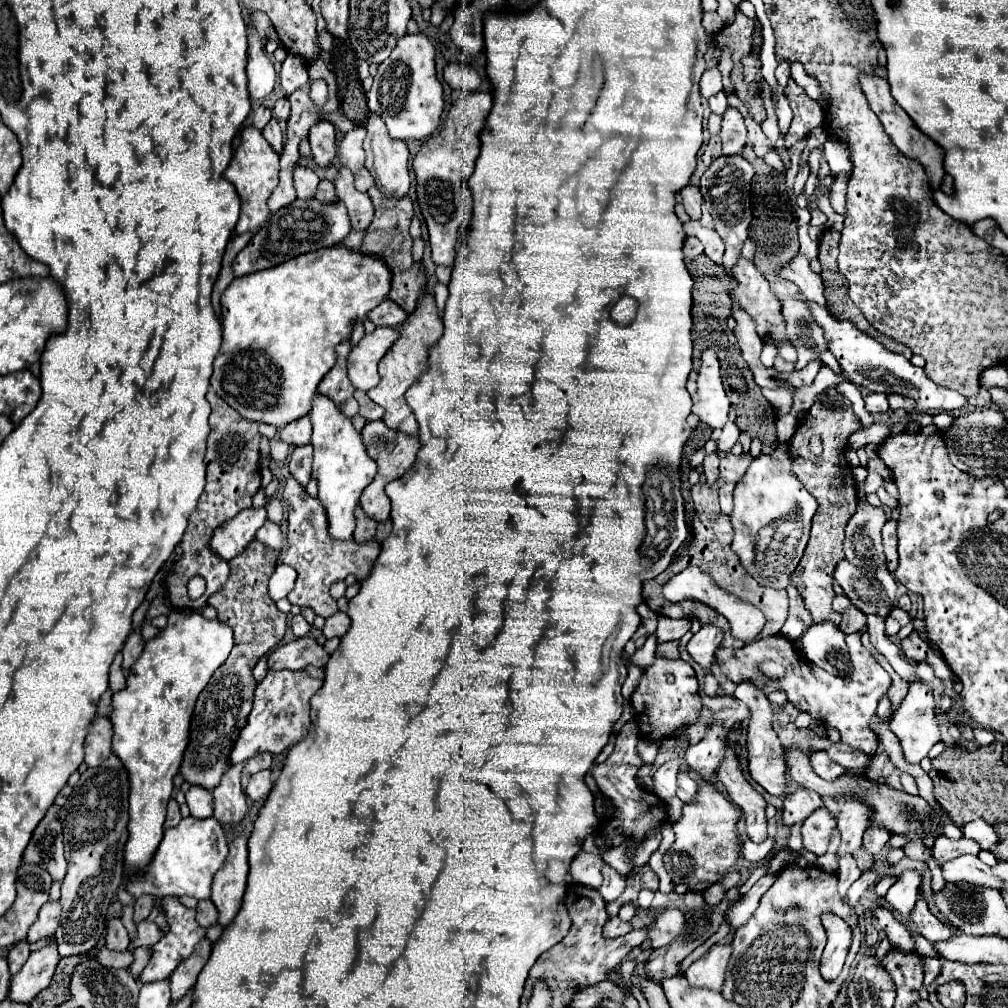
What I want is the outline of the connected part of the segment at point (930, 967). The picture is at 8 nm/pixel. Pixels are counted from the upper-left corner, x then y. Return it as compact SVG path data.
M924 956L924 976L926 976L924 986L930 986L930 984L934 982L934 978L936 978L938 972L940 972L940 968L942 968L942 960L940 960L940 958Z

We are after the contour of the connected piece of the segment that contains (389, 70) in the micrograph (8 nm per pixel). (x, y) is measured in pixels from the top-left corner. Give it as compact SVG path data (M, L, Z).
M422 32L404 34L396 42L392 54L378 66L374 84L368 92L368 108L386 122L388 134L392 138L424 140L438 130L442 122L444 100L442 100L442 84L436 76L434 54L436 54L434 46Z

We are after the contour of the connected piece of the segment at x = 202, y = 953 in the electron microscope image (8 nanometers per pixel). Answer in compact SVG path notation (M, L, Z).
M208 938L200 940L200 944L196 944L196 952L192 952L192 956L188 960L184 960L170 976L172 980L172 1000L180 1000L194 984L196 984L196 978L200 974L200 970L204 968L208 956L210 956L210 948L212 948L212 942Z

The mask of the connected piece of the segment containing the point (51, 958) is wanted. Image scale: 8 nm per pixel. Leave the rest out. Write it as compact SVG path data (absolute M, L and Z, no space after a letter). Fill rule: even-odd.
M52 936L50 942L44 948L32 952L28 962L22 966L22 970L16 976L12 976L8 998L14 1002L28 1004L38 992L48 988L58 960L60 954L56 950L56 938Z

